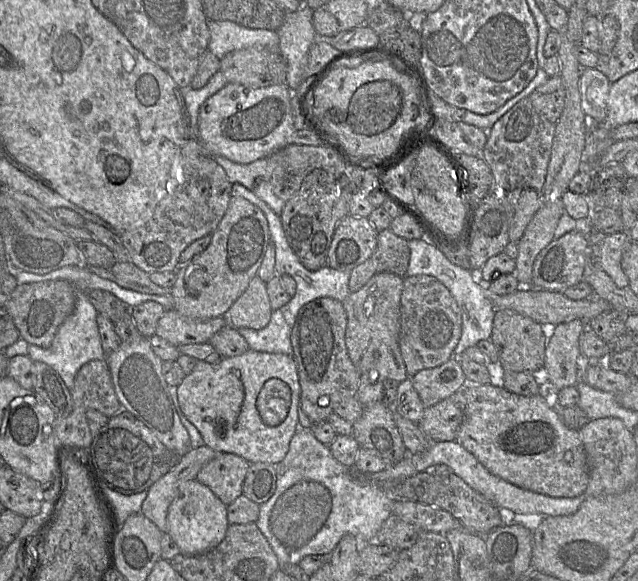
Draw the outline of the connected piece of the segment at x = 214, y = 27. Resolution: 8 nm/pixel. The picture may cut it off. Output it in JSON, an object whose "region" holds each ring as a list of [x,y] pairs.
{"region":[[[207,19],[209,29],[208,51],[219,60],[227,53],[254,47],[279,51],[279,36],[276,31],[249,29],[231,21],[211,21]]]}

